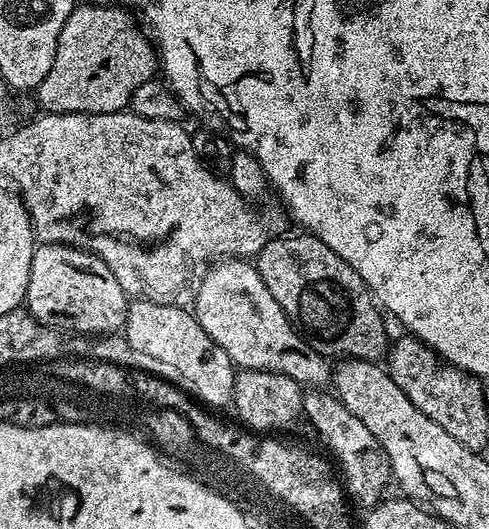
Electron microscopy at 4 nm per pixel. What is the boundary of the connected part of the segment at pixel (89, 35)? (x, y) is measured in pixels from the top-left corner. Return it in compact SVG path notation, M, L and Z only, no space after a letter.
M77 3L70 18L66 18L66 26L62 26L62 34L58 34L54 66L50 66L50 74L46 74L46 78L42 78L42 82L34 89L37 102L44 107L41 109L45 113L58 114L110 114L125 111L132 103L134 90L138 90L142 82L153 79L158 72L157 49L147 35L144 37L140 33L139 27L141 28L141 25L137 17L123 6L115 8L112 4Z

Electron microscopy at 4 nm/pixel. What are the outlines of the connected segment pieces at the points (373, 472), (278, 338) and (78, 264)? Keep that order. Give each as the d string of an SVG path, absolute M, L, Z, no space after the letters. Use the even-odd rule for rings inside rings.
M328 390L304 392L303 415L306 420L308 416L313 430L328 443L328 448L332 451L331 459L338 465L345 493L353 501L356 499L361 504L361 509L373 508L385 495L384 487L387 486L388 480L390 484L390 469L386 454L380 443L374 438L374 434L370 434L370 430L366 430L366 425L359 418L354 418L354 414L350 414L350 410L346 410L346 406L341 402L339 396L331 391L328 391L329 393L324 391ZM338 463L340 463L340 468Z
M221 259L213 263L207 270L209 270L208 276L201 278L200 285L198 285L198 280L194 288L194 296L196 292L194 315L202 326L202 330L210 334L210 338L217 346L226 350L226 354L232 359L237 369L253 368L286 374L286 378L294 378L294 382L298 382L301 386L324 386L329 383L329 361L321 352L314 350L311 343L296 331L296 325L288 319L282 306L278 306L274 294L266 290L266 282L262 282L255 263L247 259Z
M63 242L57 244L37 243L32 250L30 262L30 282L24 295L26 311L39 324L47 328L63 330L68 334L83 334L86 336L107 336L121 331L128 317L130 297L118 284L117 278L110 272L110 267L95 253L84 248L76 248Z

